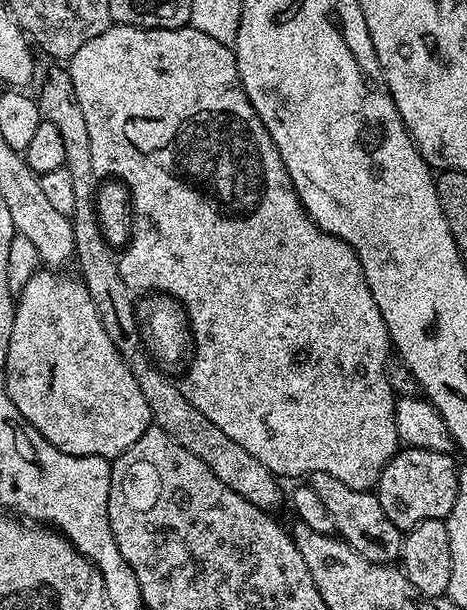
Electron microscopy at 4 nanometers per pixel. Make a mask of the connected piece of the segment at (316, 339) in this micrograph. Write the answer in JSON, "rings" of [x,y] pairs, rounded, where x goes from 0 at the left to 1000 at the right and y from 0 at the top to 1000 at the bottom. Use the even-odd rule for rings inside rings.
{"rings":[[[238,41],[221,54],[212,54],[212,61],[195,61],[195,67],[186,67],[186,74],[178,74],[178,80],[169,80],[169,87],[152,92],[143,100],[143,115],[152,126],[152,139],[161,146],[161,159],[169,166],[169,179],[178,179],[178,198],[186,198],[186,220],[195,223],[195,264],[203,270],[203,284],[210,290],[263,295],[272,310],[281,310],[285,320],[293,320],[293,392],[285,392],[285,411],[276,411],[276,418],[255,418],[251,426],[255,448],[268,466],[276,469],[278,477],[364,484],[390,497],[405,516],[405,536],[413,543],[413,595],[383,621],[392,651],[400,651],[400,657],[409,657],[409,664],[418,664],[418,670],[426,670],[426,677],[435,677],[435,684],[443,684],[443,690],[458,693],[467,703],[478,703],[478,710],[486,710],[486,716],[495,716],[495,723],[512,723],[512,730],[520,730],[520,736],[529,736],[529,743],[537,743],[537,749],[563,756],[563,762],[572,762],[572,769],[580,769],[585,777],[595,782],[608,782],[608,779],[660,782],[681,772],[683,775],[709,775],[709,782],[726,782],[726,789],[734,789],[734,795],[752,795],[752,802],[788,805],[805,800],[807,785],[820,775],[829,756],[854,738],[854,721],[846,710],[846,664],[852,649],[842,646],[837,625],[829,625],[824,610],[824,600],[831,598],[837,587],[829,533],[820,526],[820,513],[812,513],[812,500],[803,500],[803,487],[794,487],[794,474],[786,467],[786,454],[777,448],[777,434],[769,428],[760,408],[752,408],[752,402],[743,402],[722,385],[683,375],[683,369],[675,369],[675,362],[666,362],[666,356],[655,349],[649,333],[632,316],[623,290],[615,284],[615,270],[606,270],[606,257],[597,257],[597,244],[589,244],[589,231],[580,231],[580,218],[572,218],[563,198],[555,198],[555,192],[512,133],[512,113],[501,79],[488,70],[460,67],[460,61],[443,61],[443,54],[426,54],[426,48],[418,48],[411,41],[394,44]]]}

